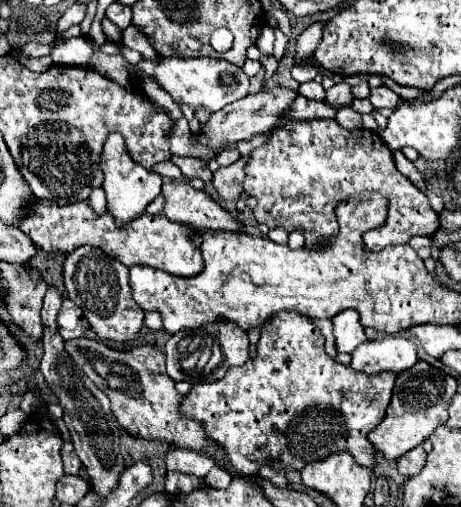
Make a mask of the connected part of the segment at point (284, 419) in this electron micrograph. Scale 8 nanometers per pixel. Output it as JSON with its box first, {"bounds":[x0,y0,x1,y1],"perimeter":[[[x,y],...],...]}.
{"bounds":[181,311,397,475],"perimeter":[[[295,311],[277,313],[271,319],[271,325],[261,329],[257,357],[249,359],[243,367],[231,367],[219,381],[195,385],[181,409],[189,417],[207,423],[207,433],[223,445],[231,465],[241,475],[253,475],[261,465],[271,465],[271,457],[281,459],[285,467],[303,469],[307,463],[323,459],[335,451],[349,451],[359,465],[373,469],[375,449],[367,439],[367,433],[385,417],[397,375],[381,373],[371,377],[367,373],[355,373],[349,365],[339,365],[327,357],[323,343],[325,337],[307,315]]]}

